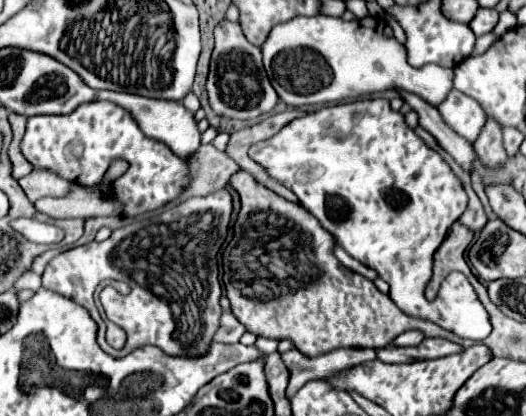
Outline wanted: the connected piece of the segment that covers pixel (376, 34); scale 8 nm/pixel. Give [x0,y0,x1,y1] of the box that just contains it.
[261,16,453,106]

